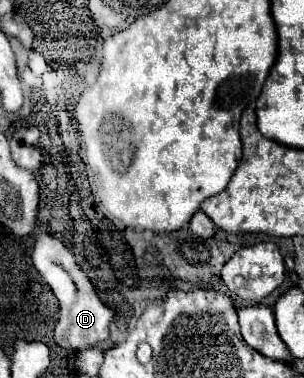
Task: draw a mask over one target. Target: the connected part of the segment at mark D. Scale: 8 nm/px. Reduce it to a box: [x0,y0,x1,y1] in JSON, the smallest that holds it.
[31,227,115,351]

